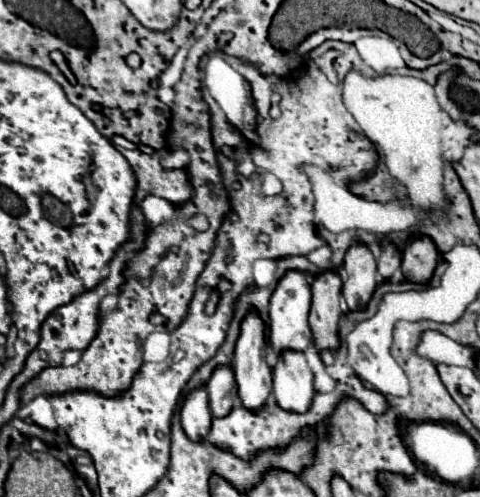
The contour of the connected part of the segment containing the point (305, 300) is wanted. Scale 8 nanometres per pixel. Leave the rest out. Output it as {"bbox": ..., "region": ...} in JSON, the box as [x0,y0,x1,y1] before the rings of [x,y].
{"bbox":[269,271,311,355],"region":[[[287,271],[271,295],[269,305],[269,347],[279,355],[283,351],[305,351],[311,343],[311,329],[307,323],[311,307],[311,289],[307,275],[301,271]]]}

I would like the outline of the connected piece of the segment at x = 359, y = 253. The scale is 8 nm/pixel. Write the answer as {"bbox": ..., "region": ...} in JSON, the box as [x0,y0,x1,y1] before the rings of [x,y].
{"bbox":[343,245,377,311],"region":[[[367,245],[349,247],[343,271],[345,271],[343,297],[347,301],[349,311],[359,311],[367,307],[367,301],[377,289],[377,267],[369,247]]]}

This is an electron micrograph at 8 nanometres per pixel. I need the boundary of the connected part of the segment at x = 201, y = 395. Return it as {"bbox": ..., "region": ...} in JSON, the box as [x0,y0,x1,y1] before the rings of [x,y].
{"bbox":[181,387,211,441],"region":[[[203,387],[191,391],[181,409],[181,427],[191,441],[203,441],[211,429],[211,411]]]}

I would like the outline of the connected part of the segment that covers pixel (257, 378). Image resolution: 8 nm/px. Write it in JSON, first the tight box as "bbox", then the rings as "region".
{"bbox":[233,313,271,413],"region":[[[249,313],[245,319],[243,319],[243,325],[241,325],[241,335],[239,335],[239,341],[237,341],[237,347],[235,347],[235,363],[233,363],[233,373],[235,373],[235,381],[237,381],[237,393],[239,393],[239,399],[241,399],[241,405],[245,409],[249,409],[251,413],[257,413],[269,393],[271,393],[271,369],[265,361],[265,325],[263,321],[257,317],[257,313]]]}

